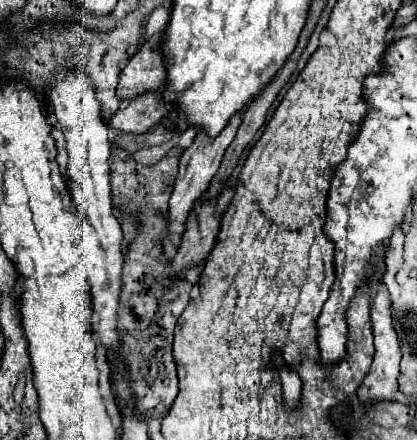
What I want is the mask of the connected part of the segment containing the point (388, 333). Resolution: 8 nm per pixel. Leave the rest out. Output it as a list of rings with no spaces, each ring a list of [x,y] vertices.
[[[379,281],[377,285],[377,295],[371,307],[371,325],[373,325],[373,337],[375,337],[375,357],[371,363],[369,373],[365,375],[363,383],[357,389],[357,397],[361,403],[367,401],[379,401],[379,399],[387,399],[387,401],[395,401],[399,395],[399,385],[397,385],[397,377],[399,377],[399,361],[401,361],[401,347],[395,335],[395,329],[391,325],[391,299],[389,299],[389,291],[387,287]]]

